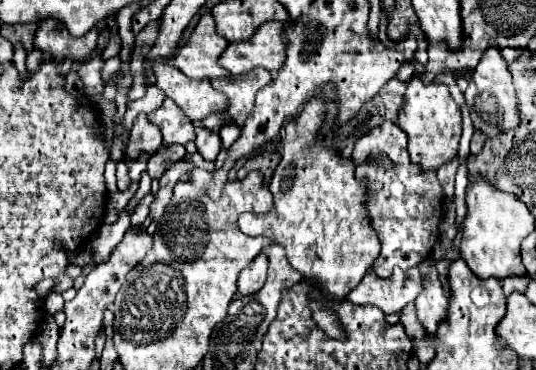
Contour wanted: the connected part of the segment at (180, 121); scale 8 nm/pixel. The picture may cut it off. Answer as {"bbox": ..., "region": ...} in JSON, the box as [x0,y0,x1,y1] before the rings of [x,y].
{"bbox":[149,98,195,146],"region":[[[165,98],[165,102],[149,114],[149,120],[161,130],[163,144],[173,146],[173,144],[187,144],[195,140],[193,124],[185,114],[175,106],[171,98]]]}

